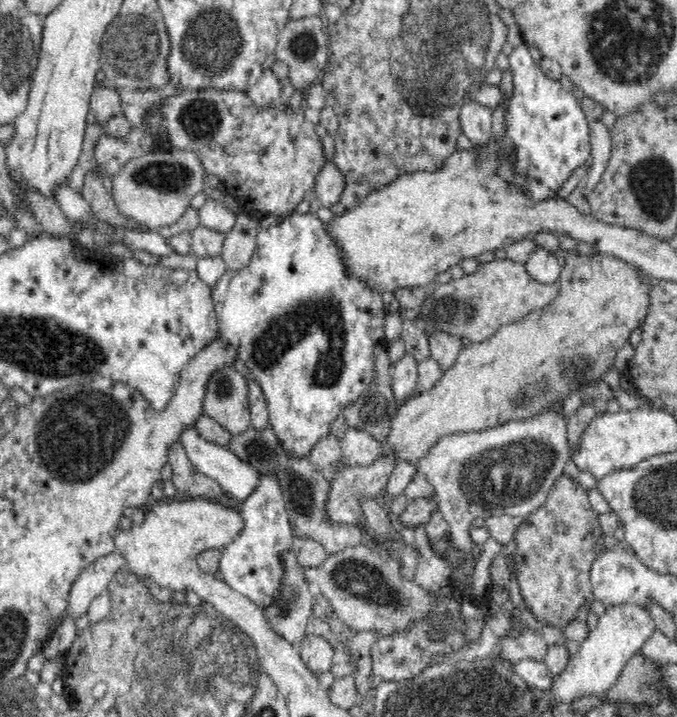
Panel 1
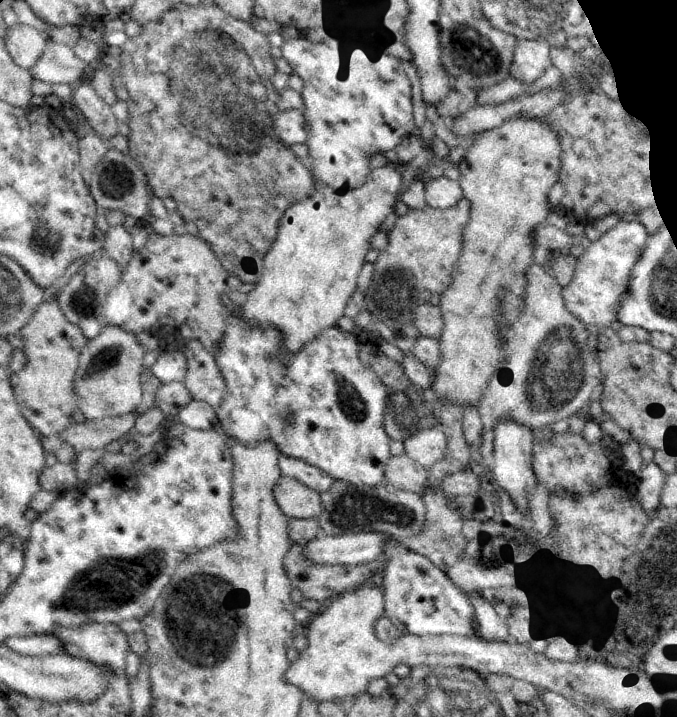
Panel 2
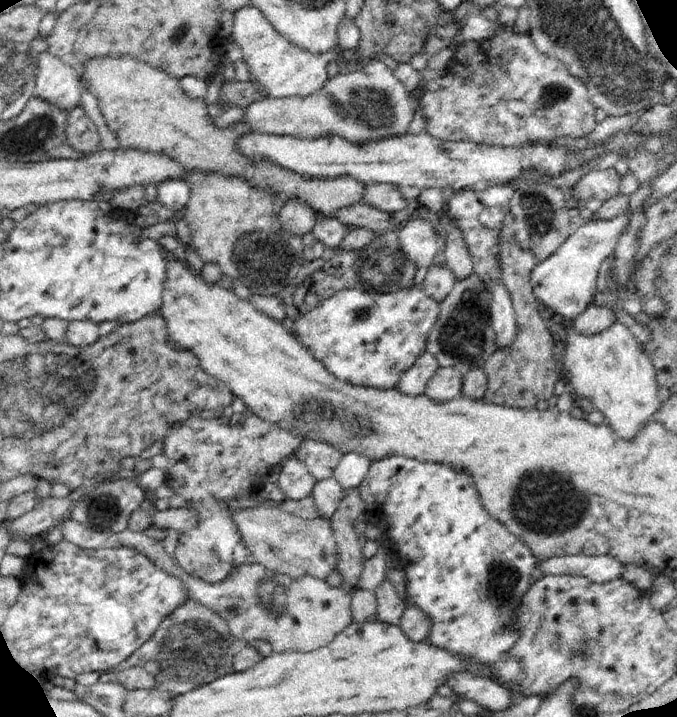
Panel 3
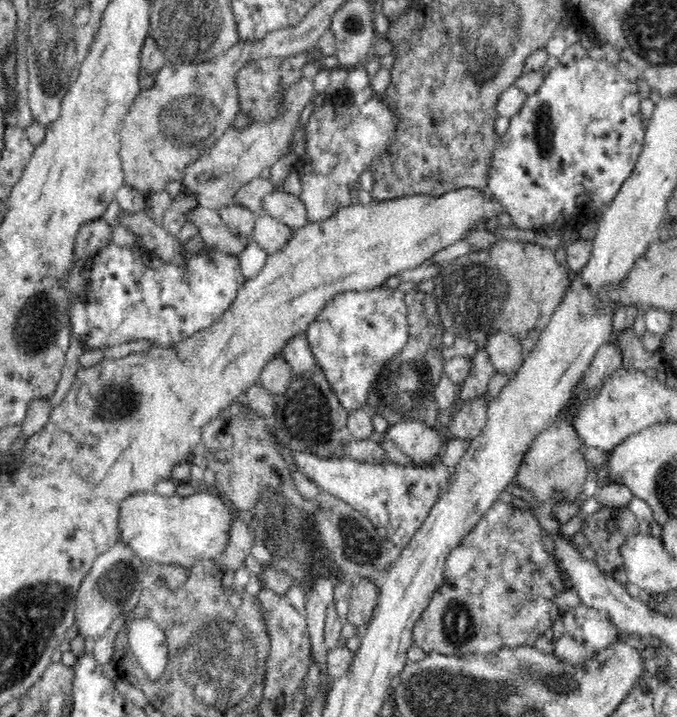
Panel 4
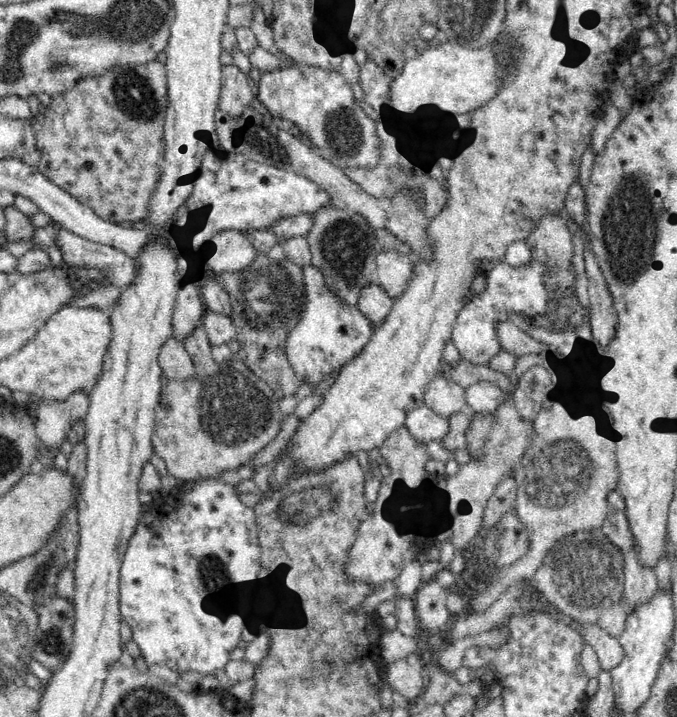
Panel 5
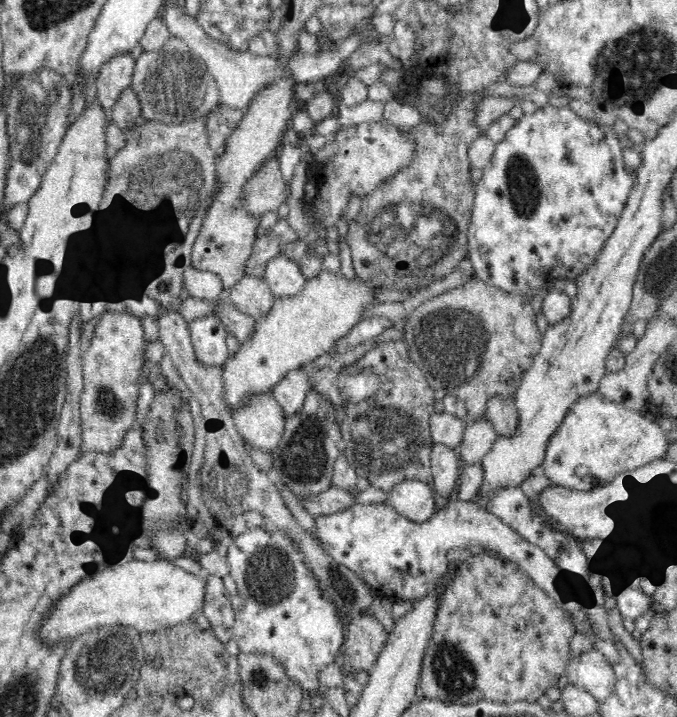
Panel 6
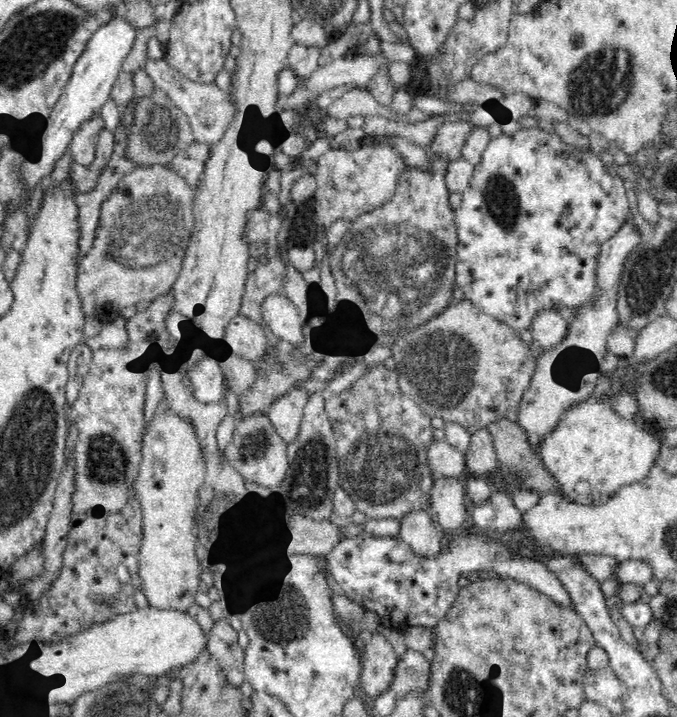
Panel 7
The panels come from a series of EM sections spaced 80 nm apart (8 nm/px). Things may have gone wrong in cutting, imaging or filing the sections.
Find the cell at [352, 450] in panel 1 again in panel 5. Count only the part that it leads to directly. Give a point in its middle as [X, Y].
[229, 250]

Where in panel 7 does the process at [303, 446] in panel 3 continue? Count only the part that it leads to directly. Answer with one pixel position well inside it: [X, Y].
[246, 339]

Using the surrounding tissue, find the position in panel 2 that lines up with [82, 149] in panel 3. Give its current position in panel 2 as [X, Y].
[469, 99]

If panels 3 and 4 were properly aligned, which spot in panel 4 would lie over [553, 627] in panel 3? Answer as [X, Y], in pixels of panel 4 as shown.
[11, 339]

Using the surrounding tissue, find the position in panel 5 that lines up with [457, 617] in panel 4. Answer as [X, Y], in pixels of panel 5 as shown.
[136, 101]

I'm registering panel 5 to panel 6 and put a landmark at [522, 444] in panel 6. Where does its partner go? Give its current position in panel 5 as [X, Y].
[140, 334]

